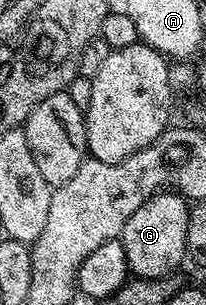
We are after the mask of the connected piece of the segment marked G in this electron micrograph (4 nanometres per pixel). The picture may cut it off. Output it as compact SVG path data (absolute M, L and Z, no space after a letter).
M171 191L155 193L130 219L118 238L124 244L129 270L136 277L167 277L177 272L188 251L188 211L190 205L180 194Z

